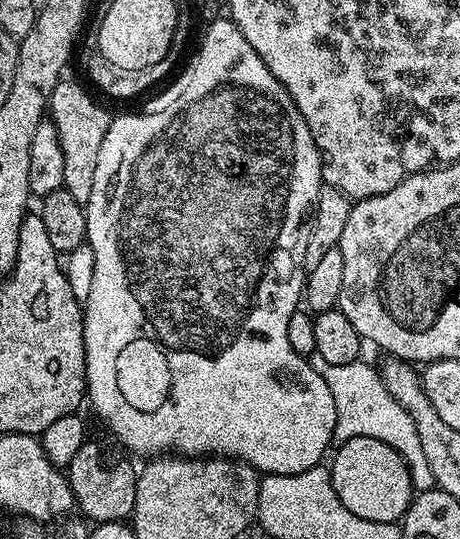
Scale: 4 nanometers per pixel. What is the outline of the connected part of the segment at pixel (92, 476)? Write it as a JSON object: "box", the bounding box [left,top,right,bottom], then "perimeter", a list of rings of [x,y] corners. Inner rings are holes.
{"box":[67,439,138,522],"perimeter":[[[89,439],[83,447],[79,447],[79,452],[67,466],[69,486],[76,508],[82,509],[90,522],[125,521],[132,518],[138,470],[135,465],[133,469],[132,463],[128,461],[130,458],[125,457],[120,457],[115,450],[104,449],[99,442]]]}

